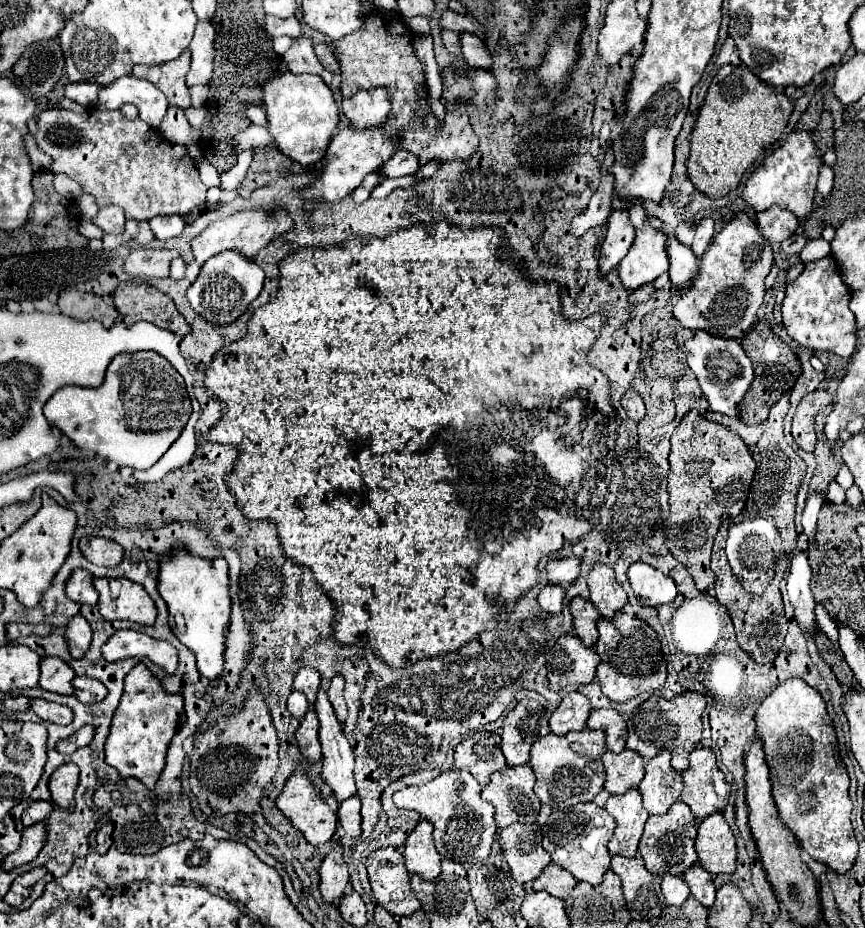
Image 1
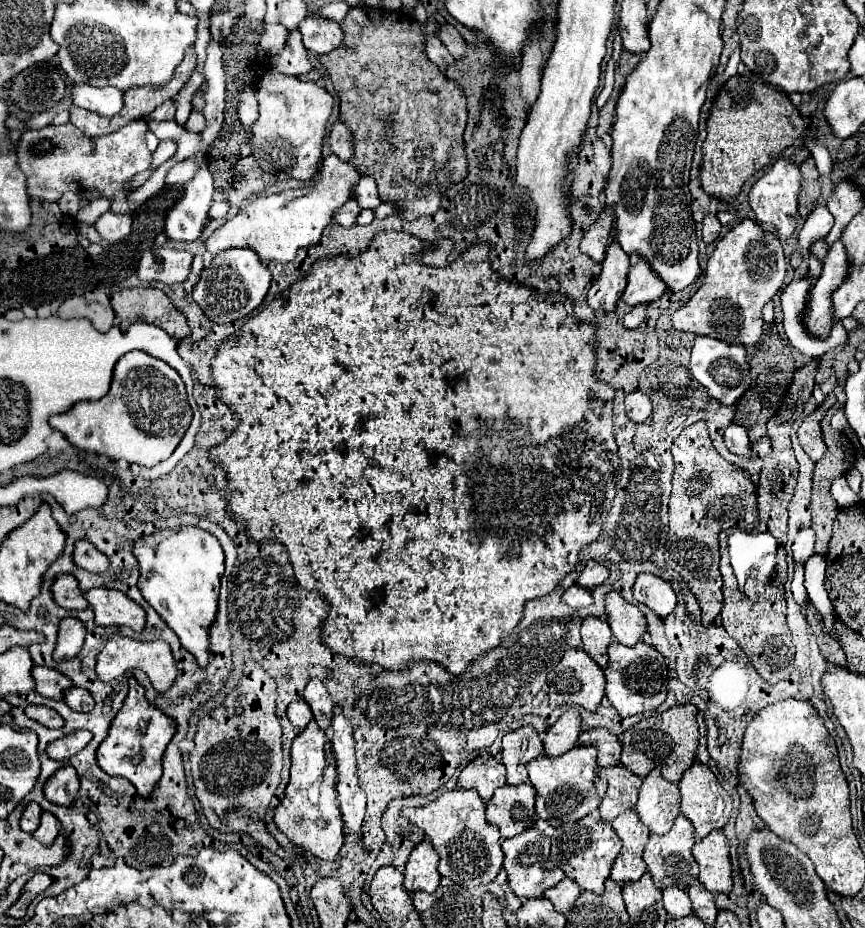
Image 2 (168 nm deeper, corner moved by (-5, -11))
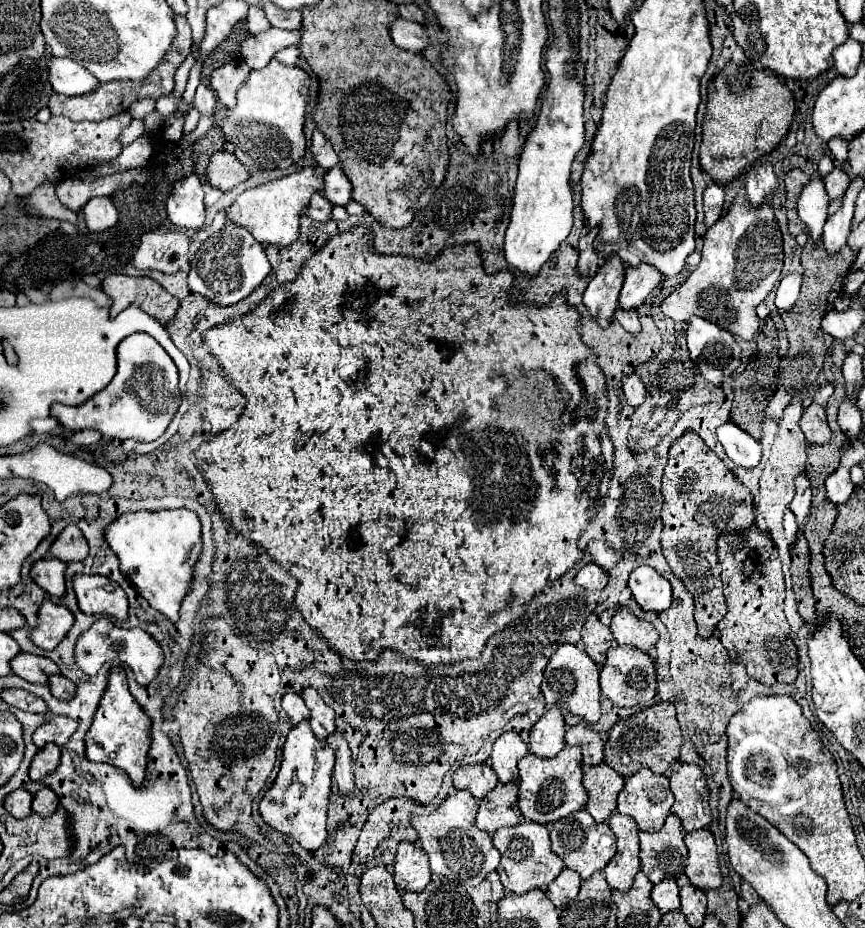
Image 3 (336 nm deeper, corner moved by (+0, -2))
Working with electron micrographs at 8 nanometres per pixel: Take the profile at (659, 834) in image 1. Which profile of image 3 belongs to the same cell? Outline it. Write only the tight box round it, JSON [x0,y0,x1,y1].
[639,813,689,887]

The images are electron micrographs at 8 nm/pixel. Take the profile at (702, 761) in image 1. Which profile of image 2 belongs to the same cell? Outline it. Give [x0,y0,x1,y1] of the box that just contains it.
[678,762,732,838]

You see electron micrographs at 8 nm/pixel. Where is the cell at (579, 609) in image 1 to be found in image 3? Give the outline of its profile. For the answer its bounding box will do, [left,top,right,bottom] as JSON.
[581,615,613,667]

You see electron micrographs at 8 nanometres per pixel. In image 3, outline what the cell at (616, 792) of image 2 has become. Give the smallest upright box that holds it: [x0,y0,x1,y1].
[585,763,625,823]

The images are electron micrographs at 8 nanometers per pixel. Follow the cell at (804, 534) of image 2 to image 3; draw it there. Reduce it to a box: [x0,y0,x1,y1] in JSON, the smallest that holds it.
[789,473,811,529]

